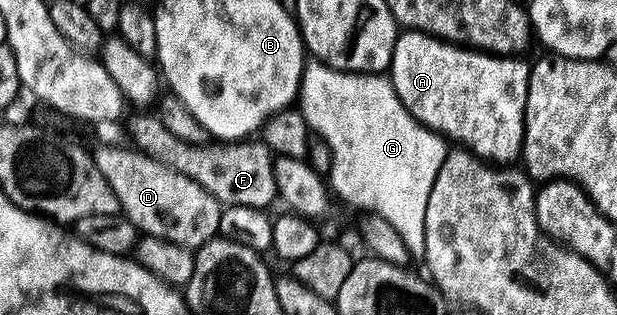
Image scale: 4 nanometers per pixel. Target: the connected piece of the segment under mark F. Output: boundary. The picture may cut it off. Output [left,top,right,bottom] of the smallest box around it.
[126,112,278,210]

